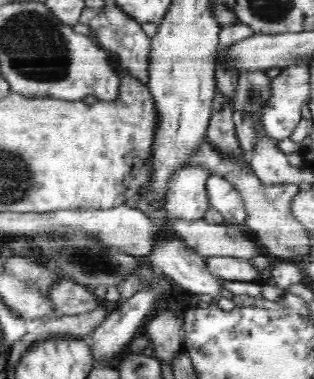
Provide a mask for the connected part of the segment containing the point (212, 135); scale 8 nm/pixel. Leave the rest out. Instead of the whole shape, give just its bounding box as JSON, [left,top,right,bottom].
[206,90,243,154]

